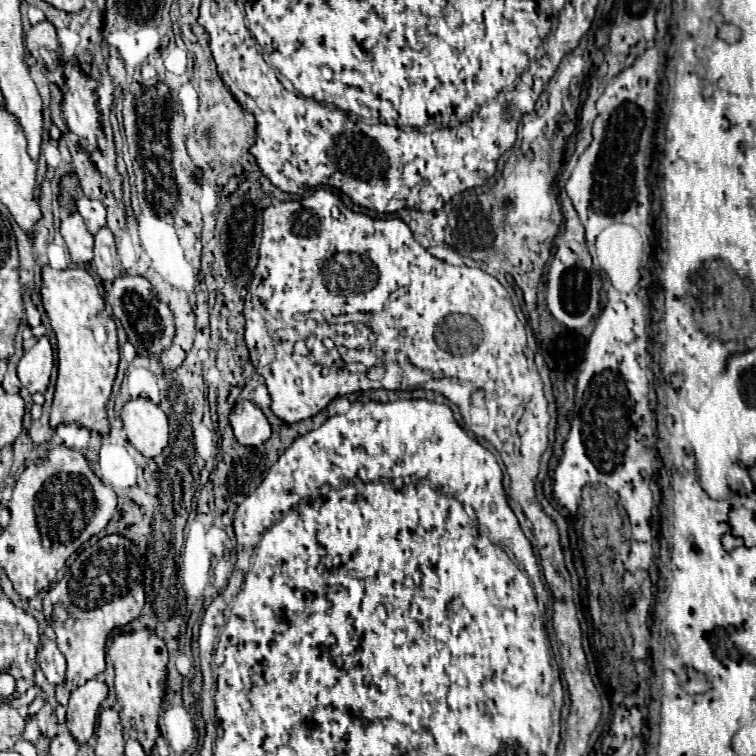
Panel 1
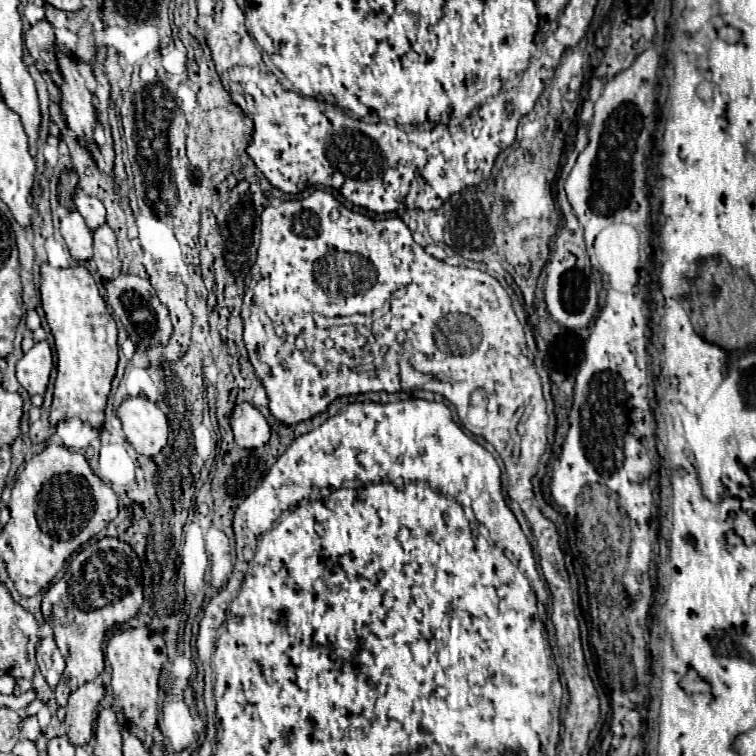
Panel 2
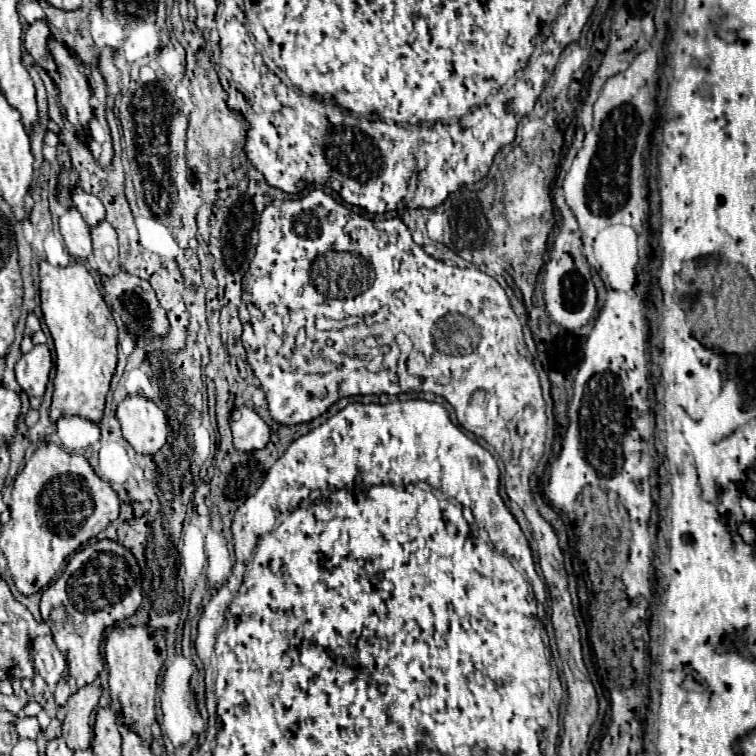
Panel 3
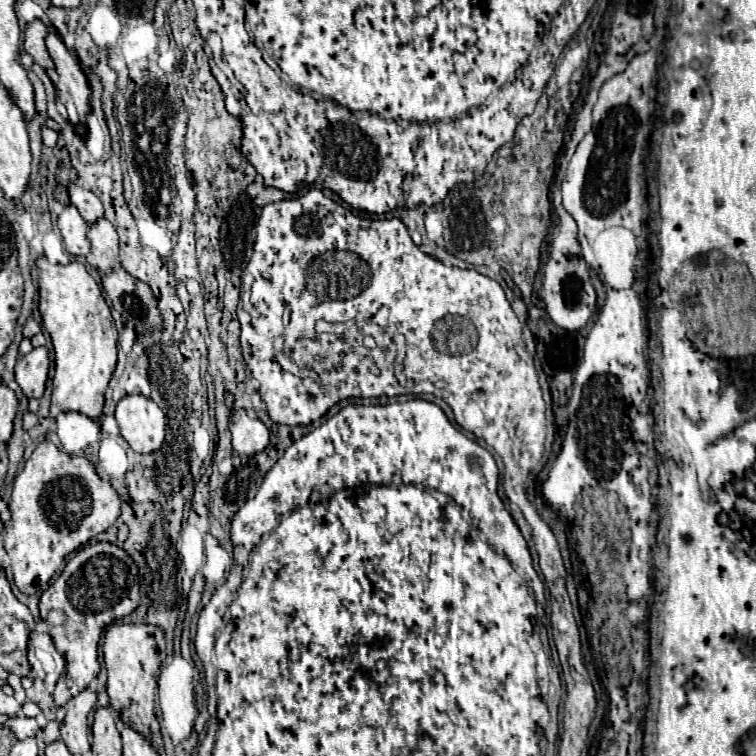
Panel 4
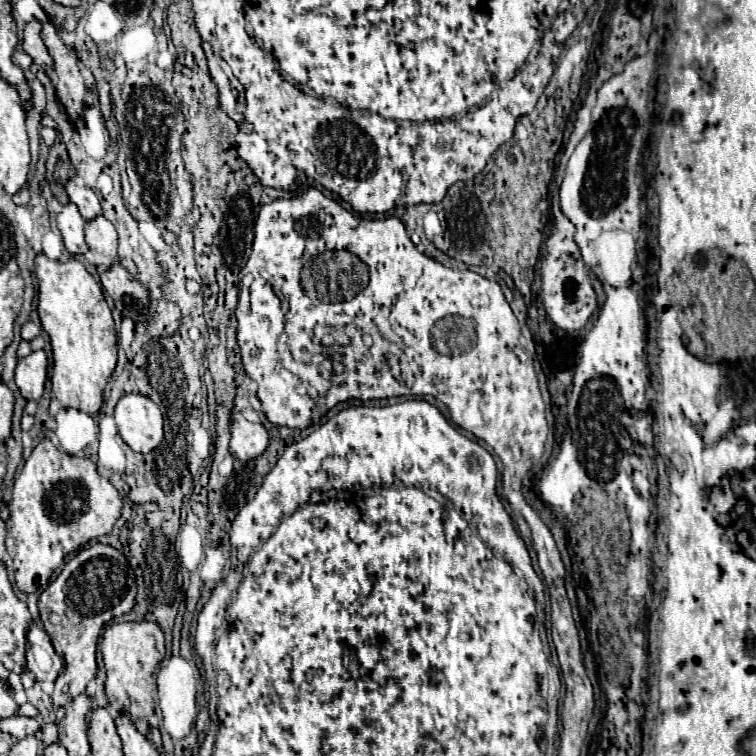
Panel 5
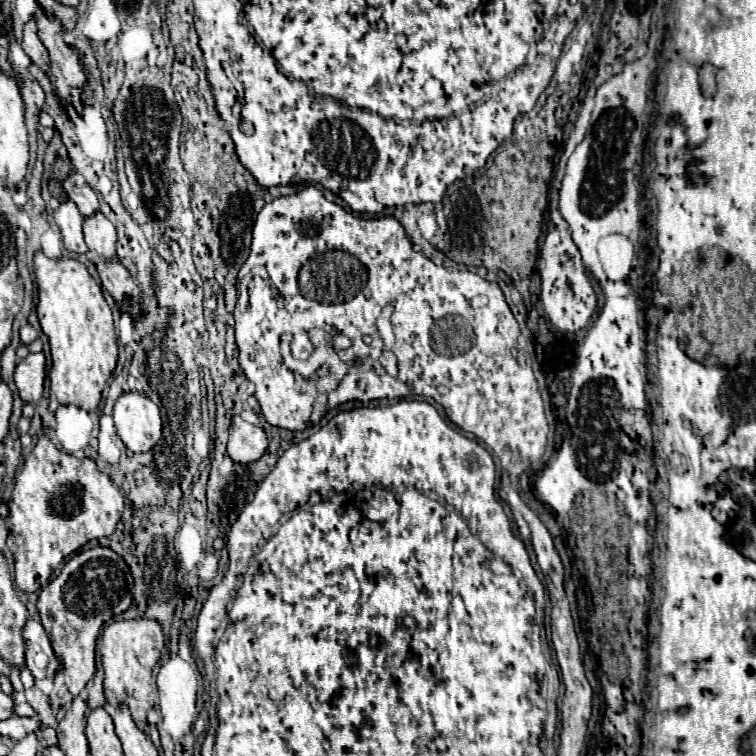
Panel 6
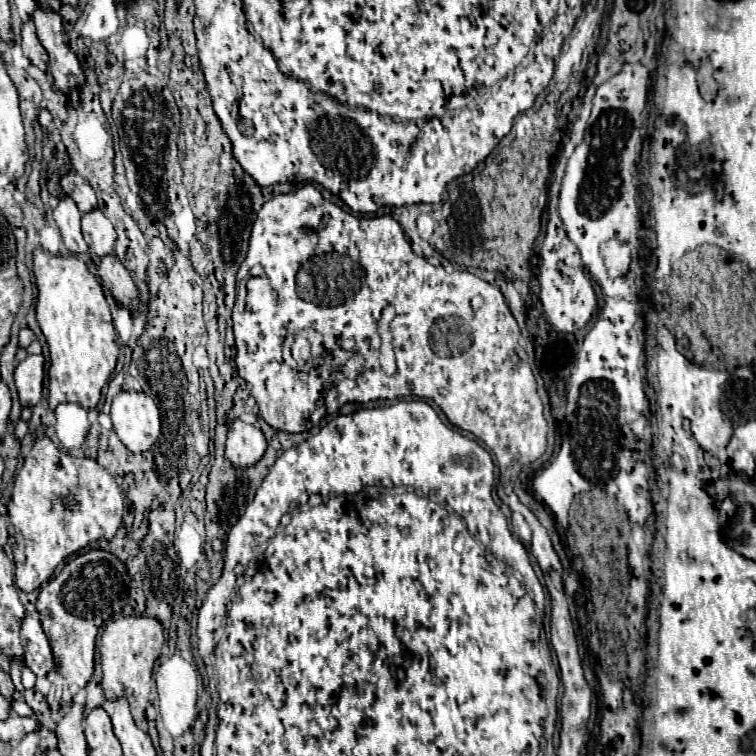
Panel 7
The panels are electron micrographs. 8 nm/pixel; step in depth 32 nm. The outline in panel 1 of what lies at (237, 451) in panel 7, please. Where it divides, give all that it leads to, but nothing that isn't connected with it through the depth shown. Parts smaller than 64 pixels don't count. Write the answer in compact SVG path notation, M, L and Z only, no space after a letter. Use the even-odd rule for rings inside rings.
M240 400L230 412L230 424L234 428L236 440L244 446L264 444L270 438L270 422L262 414L262 410L250 400Z

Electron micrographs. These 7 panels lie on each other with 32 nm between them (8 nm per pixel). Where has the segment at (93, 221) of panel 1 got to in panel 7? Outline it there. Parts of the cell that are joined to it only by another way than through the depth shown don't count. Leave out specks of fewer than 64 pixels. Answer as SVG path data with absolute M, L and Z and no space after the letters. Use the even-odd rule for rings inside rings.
M70 172L70 174L64 174L62 180L60 180L64 192L76 202L78 210L80 212L92 212L94 208L98 208L98 202L96 202L96 194L92 190L92 186L78 174L78 172Z

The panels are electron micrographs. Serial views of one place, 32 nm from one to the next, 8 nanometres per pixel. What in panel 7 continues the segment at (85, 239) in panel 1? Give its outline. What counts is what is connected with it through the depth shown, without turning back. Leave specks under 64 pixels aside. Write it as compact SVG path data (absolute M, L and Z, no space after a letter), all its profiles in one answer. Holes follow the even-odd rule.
M64 196L60 204L54 208L54 220L62 232L64 246L74 254L88 252L88 244L84 244L82 230L80 230L80 218L82 218L82 212L76 208L74 200L68 196Z

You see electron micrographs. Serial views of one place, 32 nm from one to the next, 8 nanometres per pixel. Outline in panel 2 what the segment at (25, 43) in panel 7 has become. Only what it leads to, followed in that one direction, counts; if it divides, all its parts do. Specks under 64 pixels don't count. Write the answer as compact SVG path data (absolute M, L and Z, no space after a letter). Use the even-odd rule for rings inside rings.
M46 20L36 22L36 24L24 34L24 42L26 42L28 52L36 58L36 62L42 62L42 56L40 56L42 50L46 50L46 52L50 52L50 54L56 52L54 28L52 28L52 24L46 22Z

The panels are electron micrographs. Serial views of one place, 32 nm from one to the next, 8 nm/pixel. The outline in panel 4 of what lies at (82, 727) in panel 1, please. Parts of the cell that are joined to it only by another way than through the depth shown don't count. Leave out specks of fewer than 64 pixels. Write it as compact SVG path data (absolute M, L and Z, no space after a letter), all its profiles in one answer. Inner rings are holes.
M84 688L80 694L72 696L66 704L66 718L60 724L62 740L68 744L72 754L90 750L90 726L88 714L94 710L98 694L90 688Z

